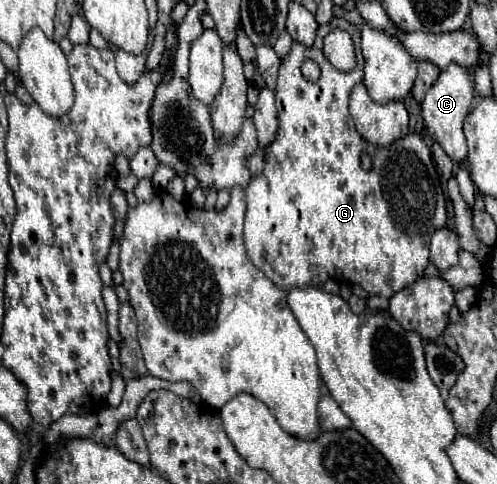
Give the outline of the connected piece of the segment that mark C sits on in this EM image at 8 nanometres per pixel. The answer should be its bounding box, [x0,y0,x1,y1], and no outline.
[422,63,474,161]

